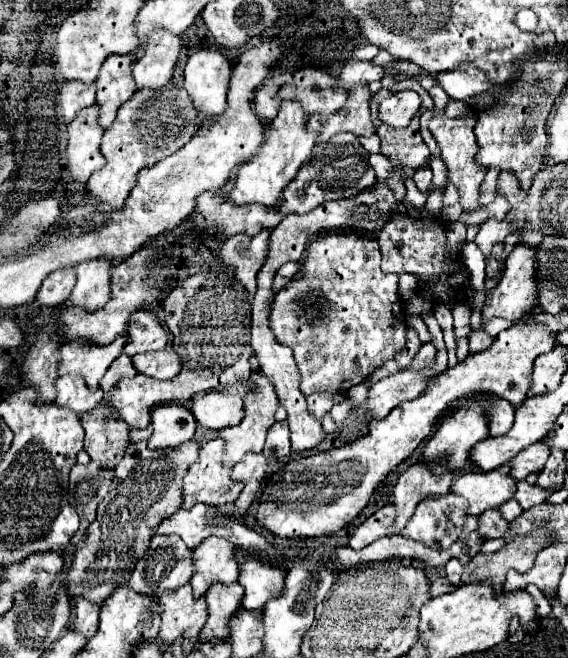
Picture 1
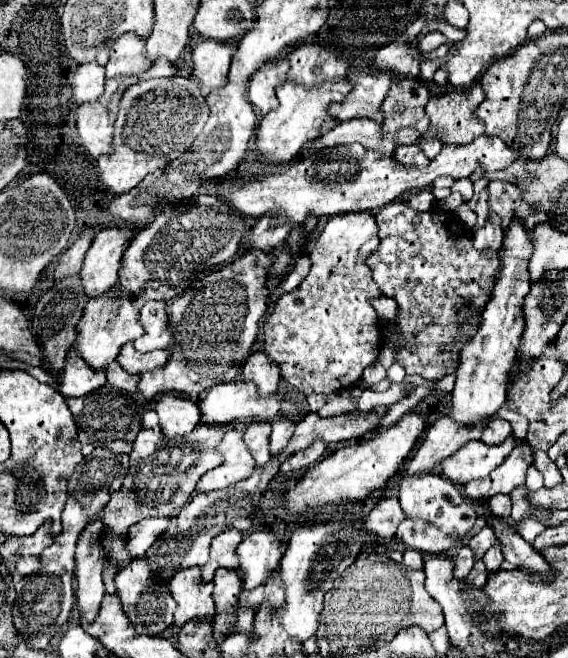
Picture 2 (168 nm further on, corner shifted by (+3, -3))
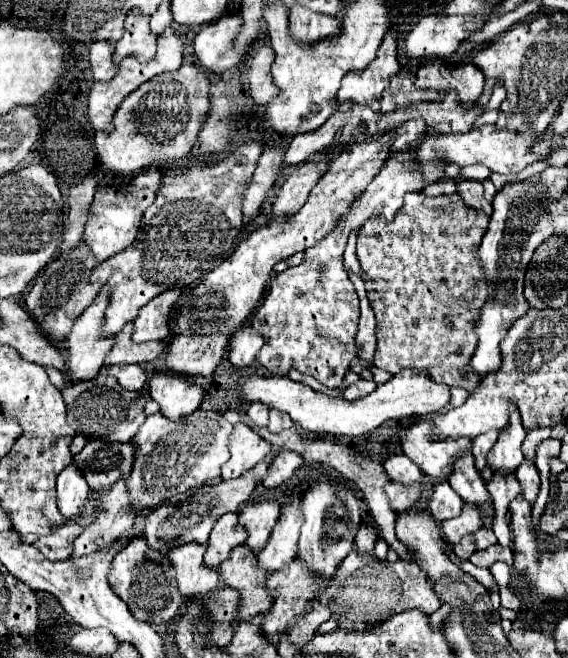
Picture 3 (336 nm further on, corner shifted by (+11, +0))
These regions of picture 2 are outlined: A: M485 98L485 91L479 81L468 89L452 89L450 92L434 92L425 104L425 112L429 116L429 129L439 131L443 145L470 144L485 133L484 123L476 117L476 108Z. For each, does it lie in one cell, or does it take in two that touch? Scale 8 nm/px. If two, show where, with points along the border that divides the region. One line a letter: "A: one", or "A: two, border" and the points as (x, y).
A: one

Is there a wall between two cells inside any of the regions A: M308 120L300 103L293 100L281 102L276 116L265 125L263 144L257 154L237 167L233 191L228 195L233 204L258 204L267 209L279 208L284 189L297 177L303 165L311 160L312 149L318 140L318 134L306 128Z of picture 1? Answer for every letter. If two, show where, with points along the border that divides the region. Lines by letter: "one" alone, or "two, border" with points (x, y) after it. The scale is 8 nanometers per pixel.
A: one

